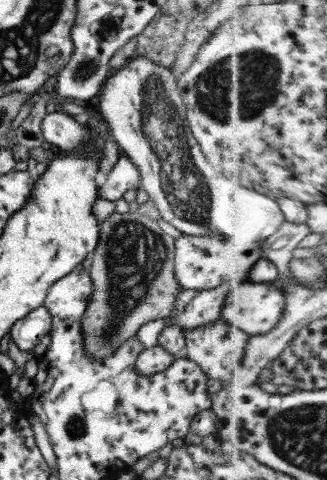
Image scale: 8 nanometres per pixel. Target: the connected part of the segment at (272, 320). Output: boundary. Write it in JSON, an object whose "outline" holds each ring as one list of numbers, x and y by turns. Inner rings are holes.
{"outline":[[246,281,245,283,234,284,230,286,224,296,219,318,234,329,240,326,242,331,251,336,264,335,272,331,285,316,286,299,286,291,283,288,278,289,268,282]]}

